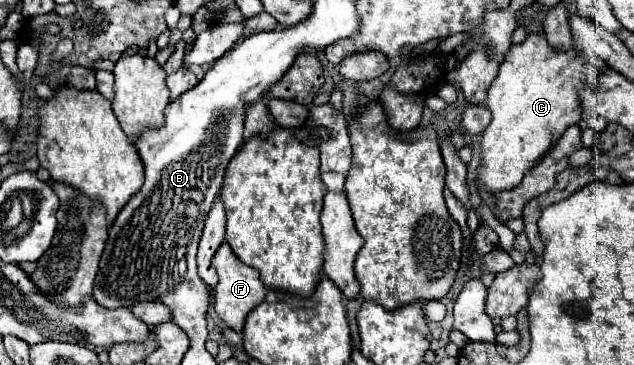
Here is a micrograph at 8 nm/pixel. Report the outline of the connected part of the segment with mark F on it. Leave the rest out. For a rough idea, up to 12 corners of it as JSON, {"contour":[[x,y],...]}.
{"contour":[[227,242],[213,256],[219,274],[215,312],[241,332],[265,300],[255,268],[235,258]]}

